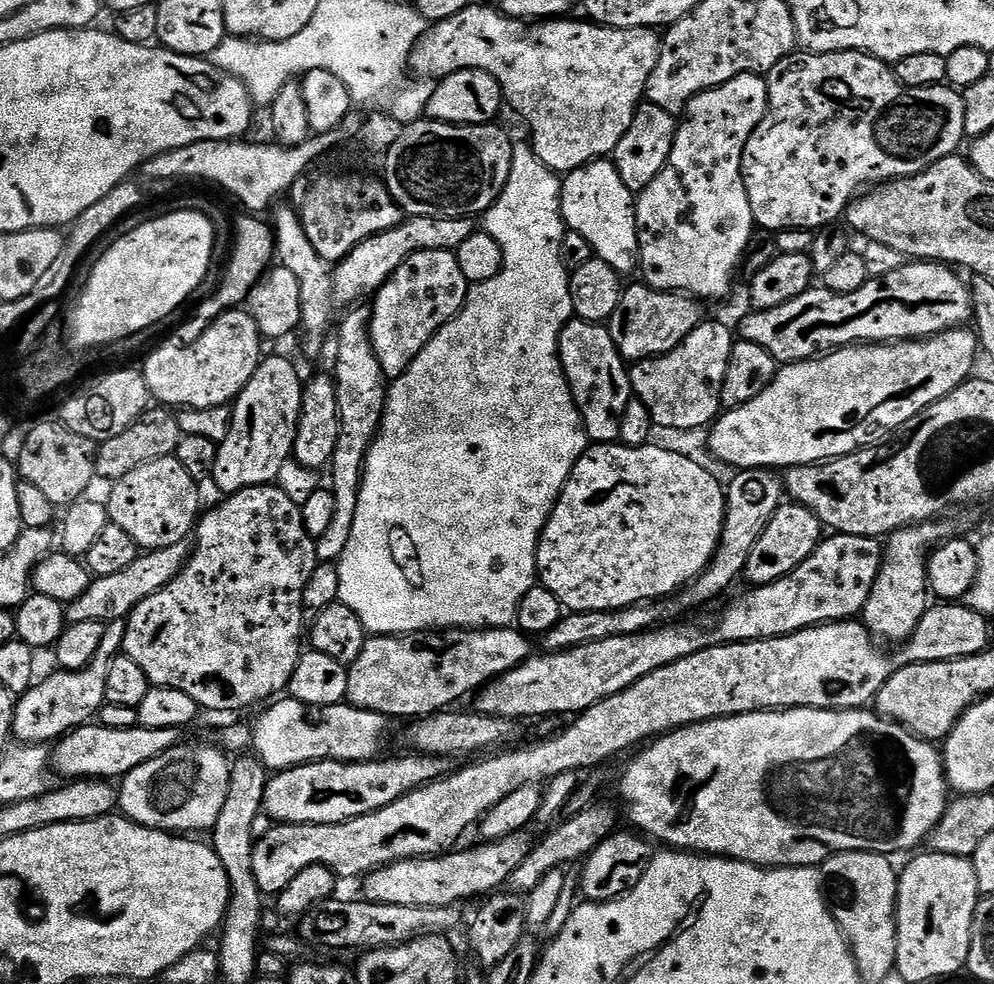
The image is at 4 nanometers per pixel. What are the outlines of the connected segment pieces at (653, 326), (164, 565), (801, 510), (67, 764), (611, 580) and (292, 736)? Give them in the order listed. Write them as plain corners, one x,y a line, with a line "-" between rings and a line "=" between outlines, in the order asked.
637,282
621,291
618,310
614,310
606,327
625,362
649,360
651,356
661,356
674,350
674,346
682,343
702,323
705,316
700,307
699,299
683,292
663,292
=
187,543
153,548
137,556
134,566
126,566
122,574
95,577
86,594
67,605
67,623
98,622
105,625
114,620
124,620
132,613
134,606
138,606
138,602
146,602
150,594
158,594
158,590
167,586
182,571
189,555
190,548
=
795,502
781,503
774,518
770,518
766,530
762,530
762,538
754,542
754,550
750,550
750,562
746,562
744,567
743,579
749,580
749,585
759,586
790,574
795,568
802,566
802,562
810,558
810,554
814,554
825,536
824,525
810,509
=
89,722
83,728
76,728
55,745
54,764
68,775
68,778
123,778
130,770
158,758
166,750
181,743
179,728
105,728
99,722
=
649,442
641,448
631,448
629,444
592,444
578,458
550,518
540,535
538,550
536,551
536,575
539,583
546,590
550,590
563,602
568,612
593,612
594,610
618,610
639,606
645,602
663,600
675,596
680,589
691,584
696,577
708,569
712,555
720,541
724,529
724,497
726,488
723,483
716,481
712,472
707,472
696,460
683,456
680,452
671,452
668,448
659,448
656,442
=
280,698
269,703
264,710
257,718
252,732
244,724
230,725
224,732
223,747
229,753
244,754
249,751
248,743
252,740
251,751
256,759
262,761
265,768
273,773
323,760
337,760
347,764
375,760
383,753
380,751
388,740
389,717
365,708
355,708
347,702
310,706
291,698

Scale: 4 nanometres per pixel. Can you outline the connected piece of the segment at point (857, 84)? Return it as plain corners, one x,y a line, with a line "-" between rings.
797,51
778,62
767,73
768,109
758,122
754,134
746,142
746,150
740,169
744,171
746,194
750,198
750,210
756,219
756,228
770,232
785,232
787,228
806,228
819,230
835,225
835,220
845,215
848,205
865,190
890,180
900,180
903,176
917,176
922,170
934,166
942,158
953,155
960,143
966,140
964,135
964,97
957,89
944,84
935,84
929,88
905,88
895,71
885,61
866,52
810,52

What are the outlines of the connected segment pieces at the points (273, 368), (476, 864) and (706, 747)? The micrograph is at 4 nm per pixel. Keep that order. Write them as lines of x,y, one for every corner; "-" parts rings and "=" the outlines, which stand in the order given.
265,355
254,370
250,382
241,390
231,405
232,421
230,434
218,445
218,458
214,462
211,483
221,488
221,493
231,494
247,488
260,488
263,484
273,483
287,460
293,459
292,447
296,441
296,427
302,406
304,384
296,373
296,368
284,356
=
527,831
515,832
506,838
477,843
477,848
461,847
438,856
421,856
418,860
403,860
385,868
375,868
363,877
363,899
390,906
432,908
456,906
459,900
472,900
475,896
487,897
503,889
531,854
534,840
528,835
=
786,708
747,712
741,716
722,716
718,720
704,720
700,724
675,729
653,739
640,751
635,753
637,756
629,762
628,769
620,776
620,796
624,799
628,820
633,824
631,827
637,833
647,836
652,842
661,840
664,843
661,845
672,850
722,856
762,868
810,868
823,864
830,854
837,852
911,853
916,850
911,848
927,841
950,803
950,789
948,777
944,775
941,749
933,741
923,740
908,728
886,719
875,710
851,708
845,712
835,712
829,708

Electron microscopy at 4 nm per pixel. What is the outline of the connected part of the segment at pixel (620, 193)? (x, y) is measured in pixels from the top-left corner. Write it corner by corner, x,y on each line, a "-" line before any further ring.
611,159
595,160
563,177
560,185
560,213
567,231
582,234
582,238
590,242
595,259
606,262
621,274
637,271
640,243
636,233
636,196
628,189
626,182
622,182
622,174
618,174

